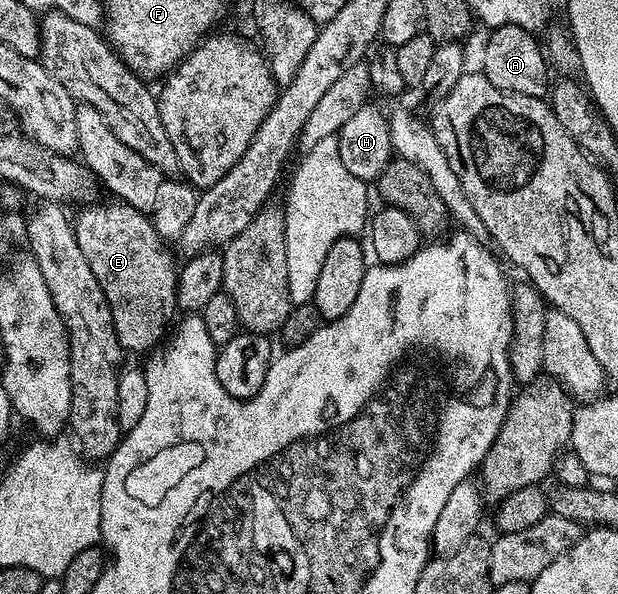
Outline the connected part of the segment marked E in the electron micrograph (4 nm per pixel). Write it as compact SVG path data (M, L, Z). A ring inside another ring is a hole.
M106 200L88 204L76 212L79 214L74 214L77 243L93 275L97 275L101 291L105 291L119 345L128 354L146 354L164 340L169 326L176 320L177 261L173 253L171 258L167 250L170 248L157 235L148 214L129 207L124 201Z

